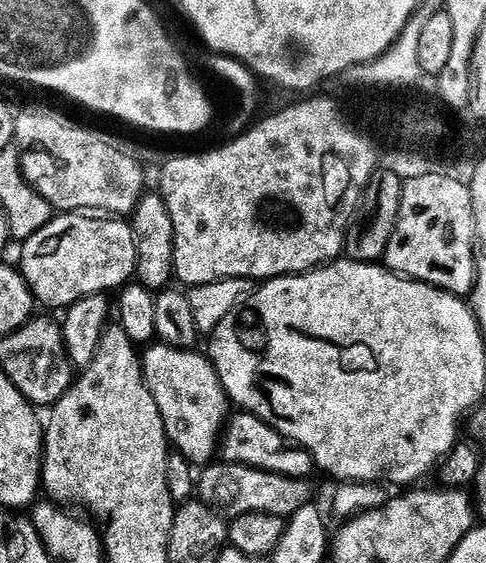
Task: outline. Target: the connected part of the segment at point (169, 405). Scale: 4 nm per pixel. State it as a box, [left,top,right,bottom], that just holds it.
[142,341,230,465]

